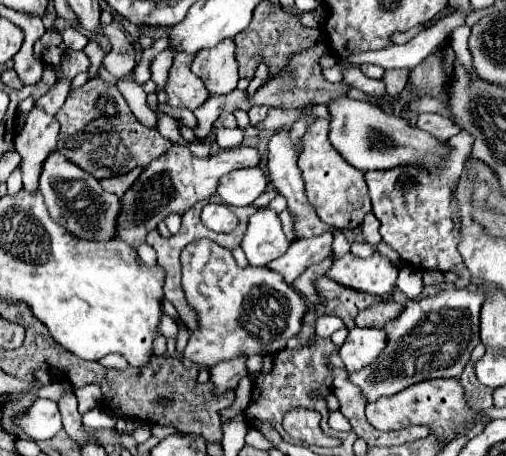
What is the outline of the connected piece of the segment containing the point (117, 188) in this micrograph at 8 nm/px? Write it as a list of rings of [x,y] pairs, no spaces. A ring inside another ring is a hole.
[[[134,168],[132,172],[124,174],[124,176],[114,176],[114,178],[104,178],[100,180],[100,186],[106,190],[106,192],[112,192],[116,196],[122,196],[130,186],[132,182],[136,180],[136,176],[142,172],[142,168]]]

